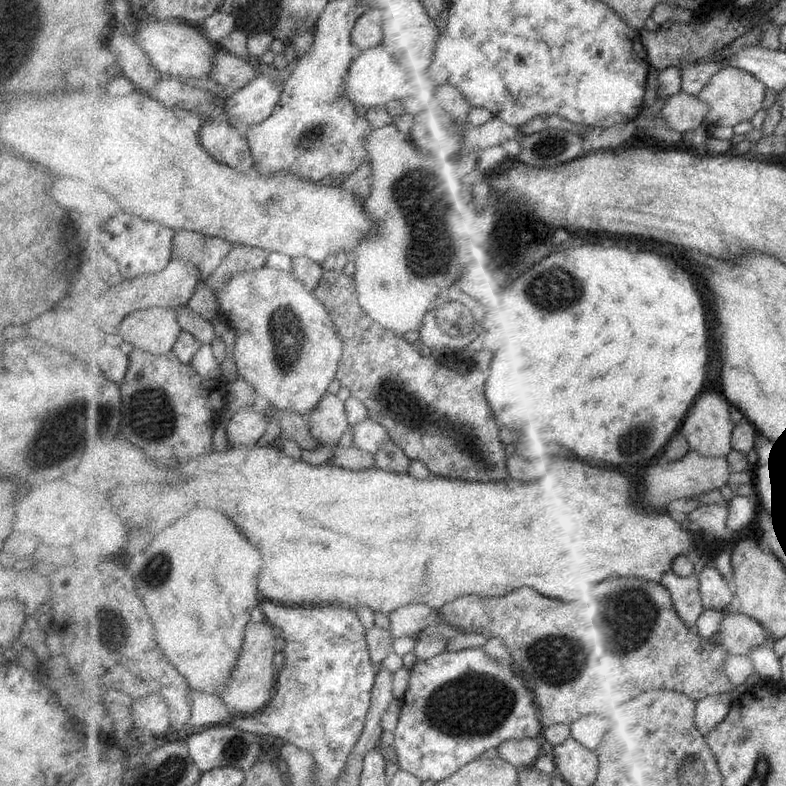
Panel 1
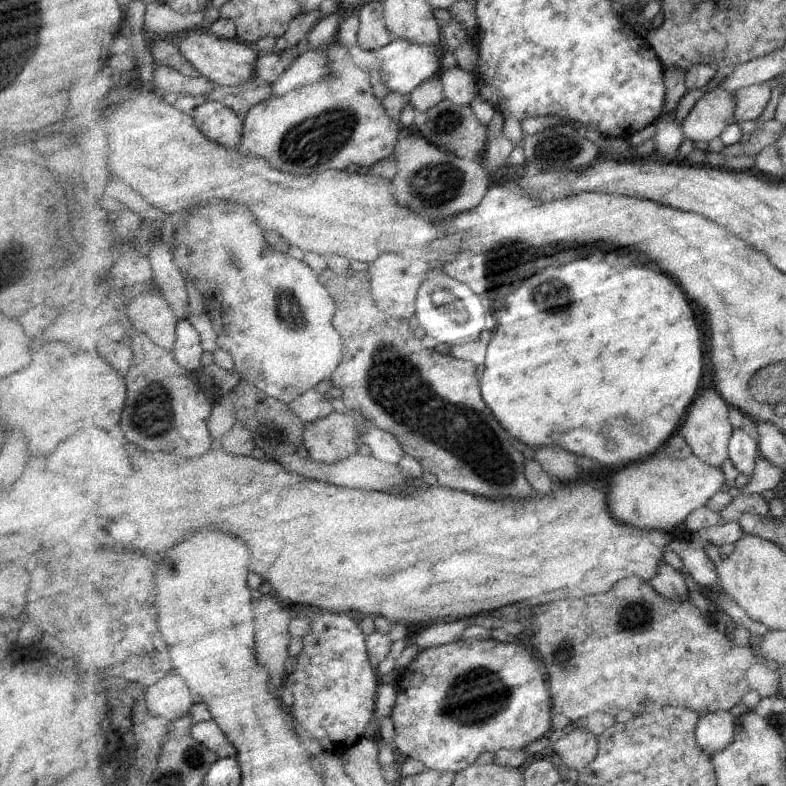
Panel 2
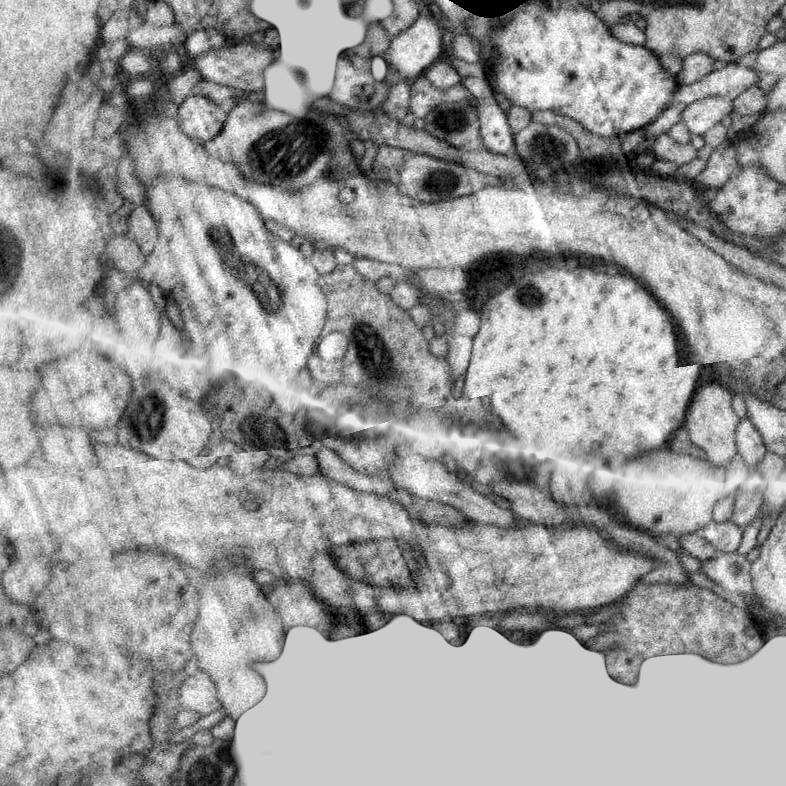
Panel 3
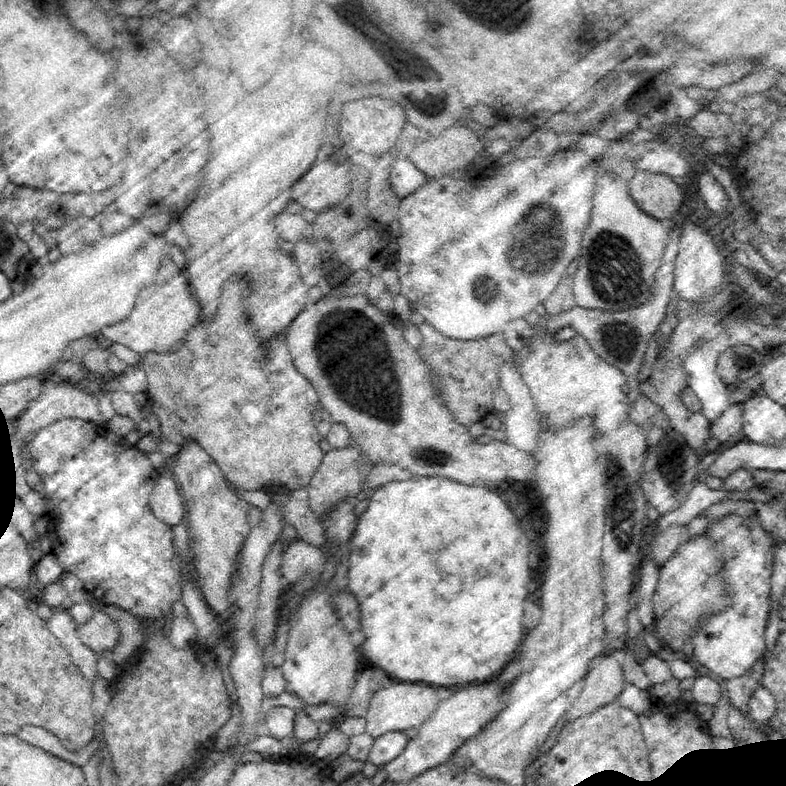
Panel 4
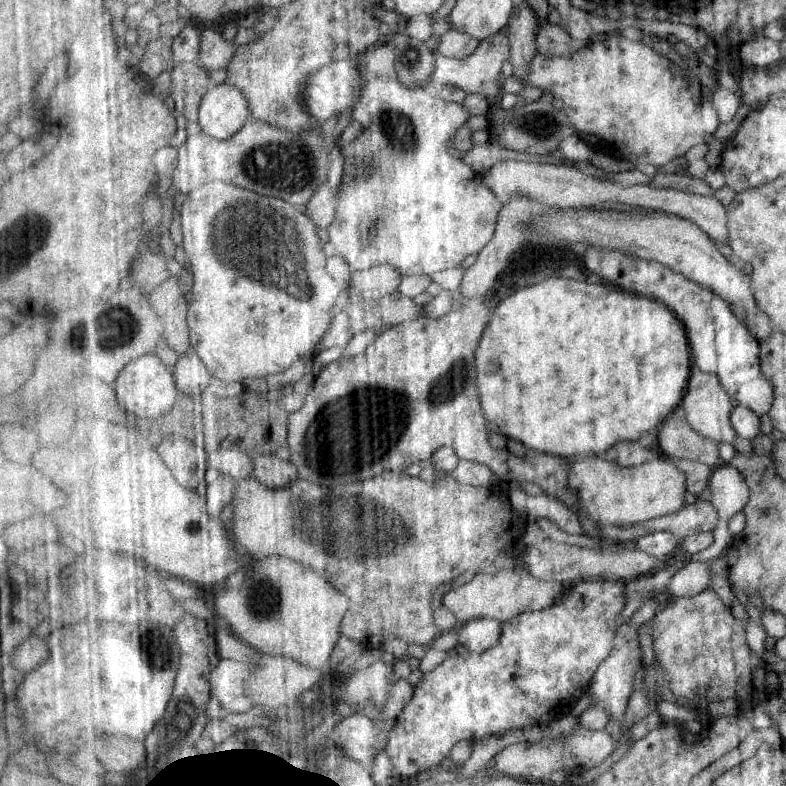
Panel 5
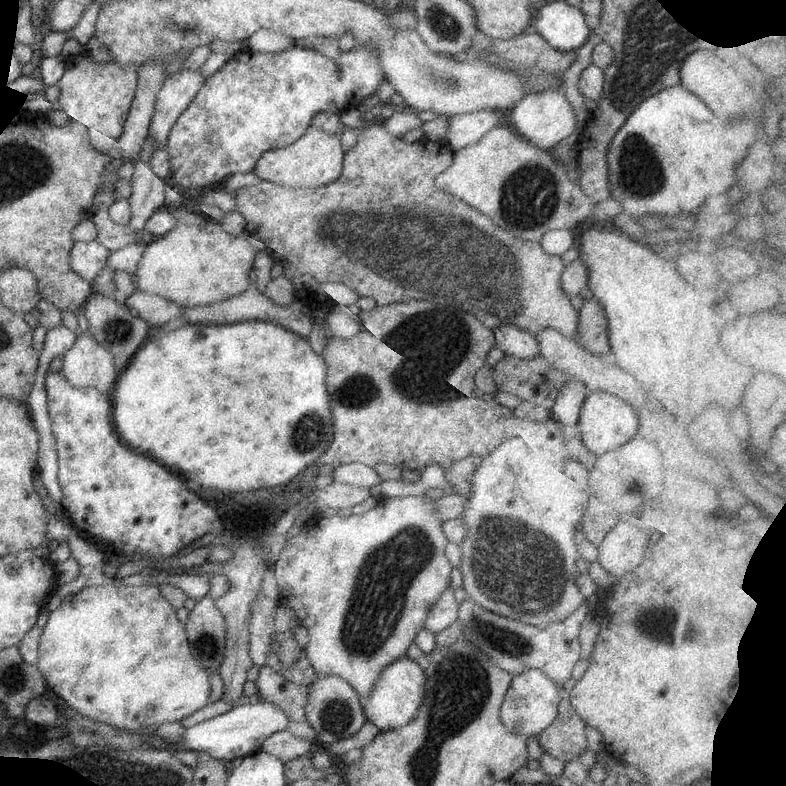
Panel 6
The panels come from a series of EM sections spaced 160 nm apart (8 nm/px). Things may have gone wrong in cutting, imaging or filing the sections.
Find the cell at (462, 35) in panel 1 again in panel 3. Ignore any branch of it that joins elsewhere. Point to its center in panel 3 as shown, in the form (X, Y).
(555, 55)

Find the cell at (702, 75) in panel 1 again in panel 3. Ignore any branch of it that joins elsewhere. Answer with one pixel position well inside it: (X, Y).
(782, 58)

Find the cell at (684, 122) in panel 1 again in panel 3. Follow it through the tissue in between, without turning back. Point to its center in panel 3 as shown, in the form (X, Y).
(706, 114)

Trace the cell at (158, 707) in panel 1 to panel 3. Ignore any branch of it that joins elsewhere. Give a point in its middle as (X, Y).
(200, 694)

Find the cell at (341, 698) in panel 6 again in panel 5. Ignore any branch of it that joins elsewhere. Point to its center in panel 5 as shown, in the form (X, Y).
(415, 63)

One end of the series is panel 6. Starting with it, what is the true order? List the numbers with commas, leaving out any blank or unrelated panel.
6, 5, 4, 3, 2, 1

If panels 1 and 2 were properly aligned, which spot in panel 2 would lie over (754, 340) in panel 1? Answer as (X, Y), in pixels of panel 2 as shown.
(756, 346)

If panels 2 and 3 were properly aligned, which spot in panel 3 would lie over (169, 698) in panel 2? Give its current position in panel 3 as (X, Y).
(187, 698)

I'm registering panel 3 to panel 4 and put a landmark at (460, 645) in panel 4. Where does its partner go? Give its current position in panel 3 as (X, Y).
(633, 352)

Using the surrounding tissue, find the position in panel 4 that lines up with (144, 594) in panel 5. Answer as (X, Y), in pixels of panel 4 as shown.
(168, 166)

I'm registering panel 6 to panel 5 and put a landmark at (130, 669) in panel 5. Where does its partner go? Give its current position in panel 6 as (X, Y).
(678, 145)

